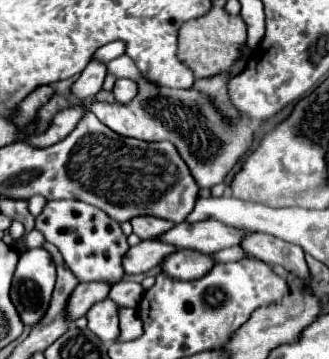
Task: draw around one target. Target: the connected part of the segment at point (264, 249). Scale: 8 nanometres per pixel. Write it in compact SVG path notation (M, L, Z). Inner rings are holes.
M248 232L242 236L240 246L244 252L252 254L262 262L274 262L284 266L288 272L298 274L300 278L308 276L308 268L304 262L304 250L296 244L288 244L276 236L264 232Z

